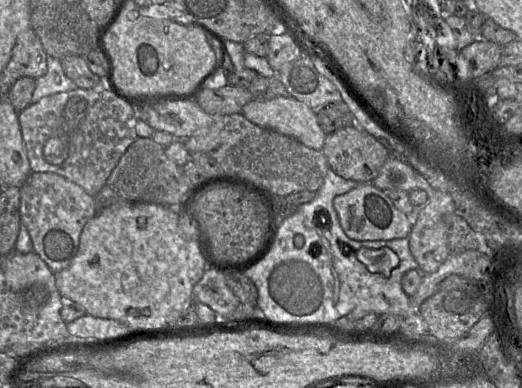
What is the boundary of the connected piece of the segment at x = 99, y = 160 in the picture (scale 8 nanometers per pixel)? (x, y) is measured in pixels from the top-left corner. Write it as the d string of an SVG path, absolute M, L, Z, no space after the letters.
M105 79L92 89L77 88L41 98L18 113L22 138L32 172L52 172L81 186L95 196L105 185L112 170L127 148L138 138L134 107L118 98L104 86Z

